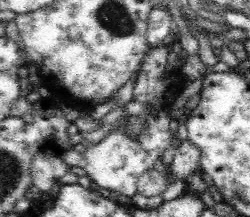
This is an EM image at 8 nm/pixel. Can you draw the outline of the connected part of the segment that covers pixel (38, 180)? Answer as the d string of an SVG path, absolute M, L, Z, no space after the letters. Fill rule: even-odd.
M36 153L31 158L31 180L34 187L38 187L42 191L44 197L49 197L48 193L52 189L52 185L68 171L74 172L78 177L87 176L82 167L70 166L62 161L60 156Z

